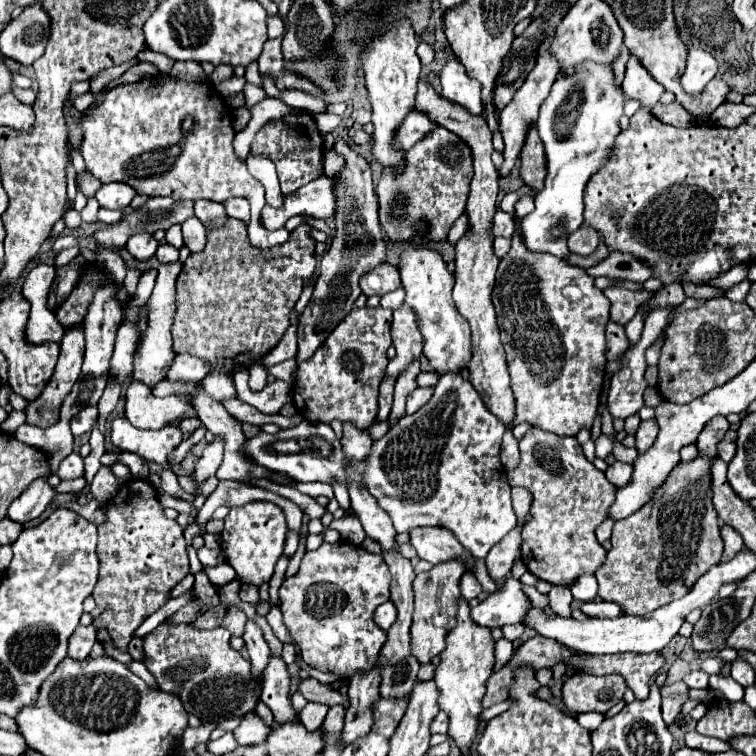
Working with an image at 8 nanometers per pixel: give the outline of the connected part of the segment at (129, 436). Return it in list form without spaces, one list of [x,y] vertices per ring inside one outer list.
[[[126,418],[112,422],[112,444],[124,452],[134,452],[148,462],[168,464],[168,454],[178,448],[182,432],[178,426],[166,426],[160,430],[134,428]]]

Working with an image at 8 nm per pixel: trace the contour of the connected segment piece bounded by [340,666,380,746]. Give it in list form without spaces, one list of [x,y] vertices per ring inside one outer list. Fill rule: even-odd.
[[[374,666],[366,674],[354,674],[350,678],[348,696],[350,696],[350,708],[346,712],[346,722],[342,728],[340,744],[352,744],[360,736],[366,736],[372,728],[372,708],[378,702],[378,684],[380,684],[380,672]]]

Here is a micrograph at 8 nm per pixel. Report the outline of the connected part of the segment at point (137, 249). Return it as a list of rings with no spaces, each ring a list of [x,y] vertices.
[[[138,232],[138,234],[130,236],[126,248],[128,248],[128,252],[134,258],[148,260],[156,252],[156,248],[158,248],[158,240],[152,234],[148,234],[148,232]]]

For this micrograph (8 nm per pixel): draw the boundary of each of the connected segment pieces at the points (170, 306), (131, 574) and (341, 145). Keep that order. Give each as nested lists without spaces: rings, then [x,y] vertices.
[[[180,260],[176,262],[170,262],[170,264],[160,264],[158,268],[158,278],[156,278],[156,286],[154,286],[154,292],[148,300],[148,330],[144,332],[140,344],[138,344],[138,352],[134,354],[134,378],[148,384],[150,388],[154,384],[158,384],[172,360],[174,360],[174,354],[172,354],[172,336],[170,336],[170,326],[172,326],[172,318],[174,318],[174,312],[176,312],[176,304],[174,304],[174,284],[176,284],[176,276],[180,274],[182,270],[182,264]]]
[[[132,478],[122,484],[120,496],[114,496],[114,500],[106,504],[106,518],[98,526],[98,560],[100,560],[100,574],[92,596],[96,600],[96,606],[106,606],[106,610],[100,616],[96,616],[92,624],[96,630],[104,628],[118,650],[128,652],[128,644],[138,626],[170,600],[168,598],[170,590],[190,570],[184,530],[176,520],[166,518],[164,506],[158,500],[158,490],[150,482]]]
[[[342,134],[336,138],[334,148],[344,154],[346,168],[338,174],[338,198],[336,198],[336,236],[330,244],[330,250],[322,256],[320,276],[314,286],[314,294],[300,318],[298,326],[298,354],[296,362],[306,362],[328,338],[332,328],[338,326],[340,320],[352,310],[354,300],[362,294],[358,282],[364,272],[382,264],[386,260],[388,242],[382,232],[378,220],[378,198],[372,186],[372,172],[368,162],[352,152],[352,148],[344,142]]]

